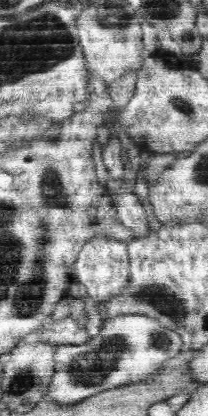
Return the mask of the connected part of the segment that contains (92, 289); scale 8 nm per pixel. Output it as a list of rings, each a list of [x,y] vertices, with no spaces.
[[[94,232],[80,246],[74,262],[74,272],[78,280],[87,286],[87,297],[110,298],[112,294],[118,294],[122,286],[126,286],[127,263],[126,242],[112,238],[107,232]]]

